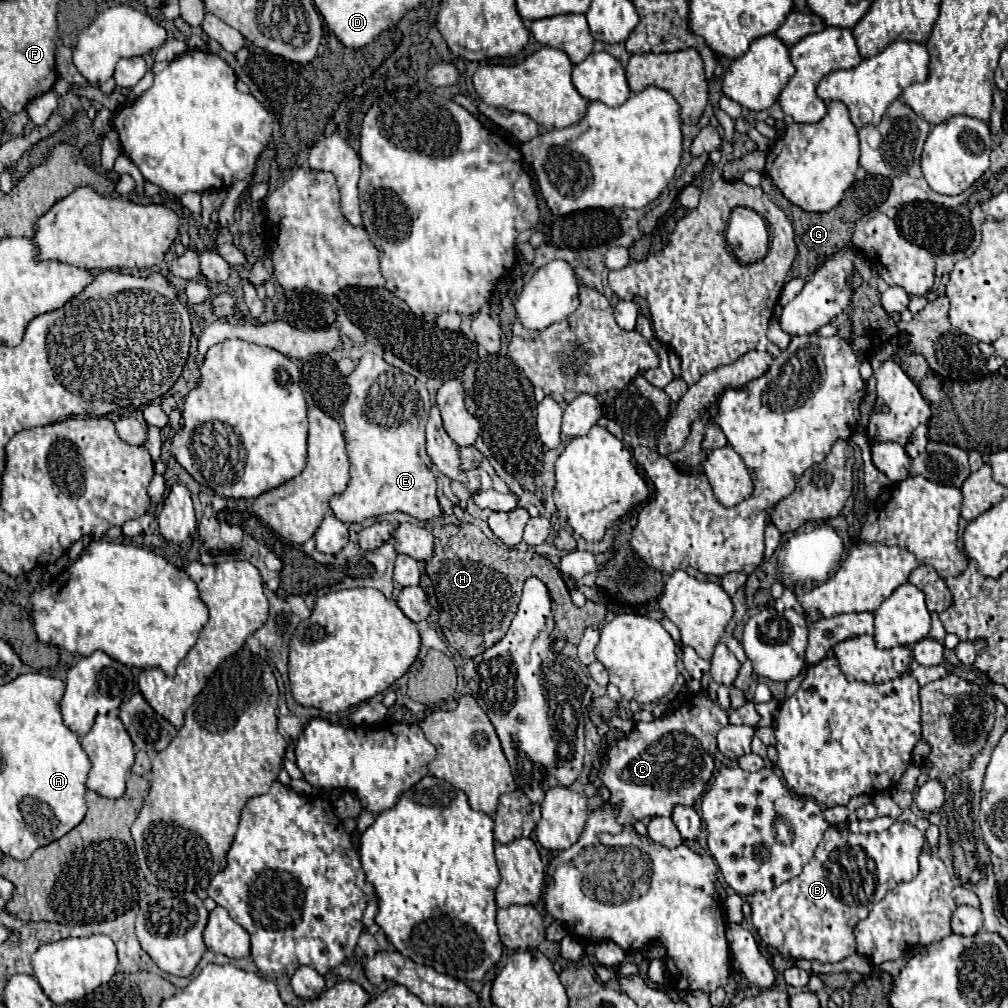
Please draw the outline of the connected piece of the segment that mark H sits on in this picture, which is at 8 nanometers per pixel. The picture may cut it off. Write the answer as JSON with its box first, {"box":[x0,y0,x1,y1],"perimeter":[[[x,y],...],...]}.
{"box":[425,524,605,658],"perimeter":[[[473,524],[435,528],[433,536],[435,548],[431,560],[425,562],[425,570],[439,600],[439,624],[443,634],[461,656],[475,658],[505,636],[511,620],[515,618],[523,584],[531,576],[547,584],[553,604],[551,612],[555,618],[551,634],[553,642],[563,638],[577,646],[587,626],[601,624],[605,620],[605,604],[587,600],[583,608],[575,608],[559,570],[537,552],[519,552],[515,548],[495,544]]]}

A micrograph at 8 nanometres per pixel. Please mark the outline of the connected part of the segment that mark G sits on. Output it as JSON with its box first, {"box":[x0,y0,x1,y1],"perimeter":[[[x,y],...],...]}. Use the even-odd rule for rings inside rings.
{"box":[761,176,889,278],"perimeter":[[[763,176],[761,180],[761,188],[763,192],[767,192],[767,196],[781,208],[787,212],[787,216],[791,218],[791,224],[793,224],[793,230],[795,230],[795,244],[797,244],[797,258],[791,266],[791,272],[789,272],[789,278],[809,278],[815,268],[819,266],[819,258],[821,258],[821,264],[827,260],[829,254],[837,252],[839,248],[847,246],[851,242],[851,236],[853,236],[853,226],[855,222],[877,210],[877,206],[887,198],[887,192],[889,192],[889,180],[883,178],[883,176],[867,176],[863,180],[857,180],[853,182],[853,186],[845,192],[845,198],[839,202],[839,206],[835,206],[831,212],[825,212],[825,214],[809,214],[809,212],[803,212],[799,206],[793,206],[789,204],[781,194],[779,190],[771,184],[771,180],[767,176]]]}

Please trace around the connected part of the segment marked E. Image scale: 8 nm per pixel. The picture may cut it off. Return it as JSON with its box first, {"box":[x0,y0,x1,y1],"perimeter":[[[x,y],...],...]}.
{"box":[329,352,441,522],"perimeter":[[[365,352],[355,370],[347,376],[349,396],[343,406],[345,420],[345,442],[349,456],[349,484],[341,494],[335,494],[329,504],[333,514],[345,522],[361,522],[371,516],[381,516],[389,512],[405,512],[417,520],[433,520],[441,514],[437,496],[435,496],[435,476],[429,468],[431,460],[425,452],[425,422],[429,416],[429,394],[423,382],[411,374],[401,372],[399,368],[387,364],[381,356]]]}

